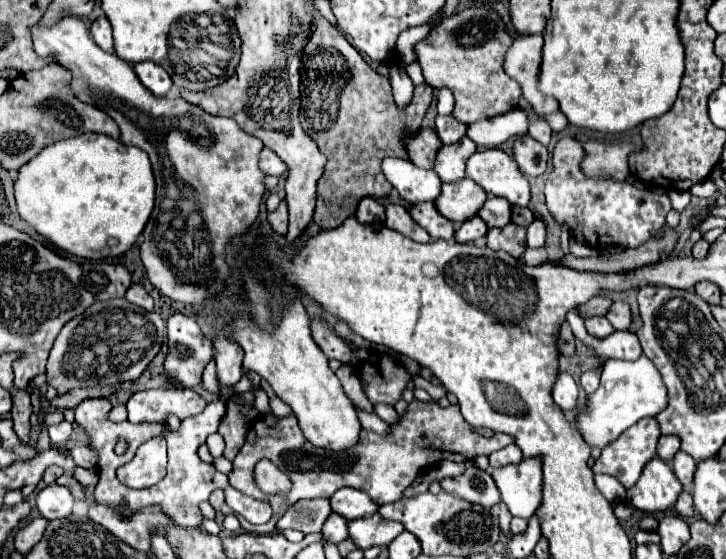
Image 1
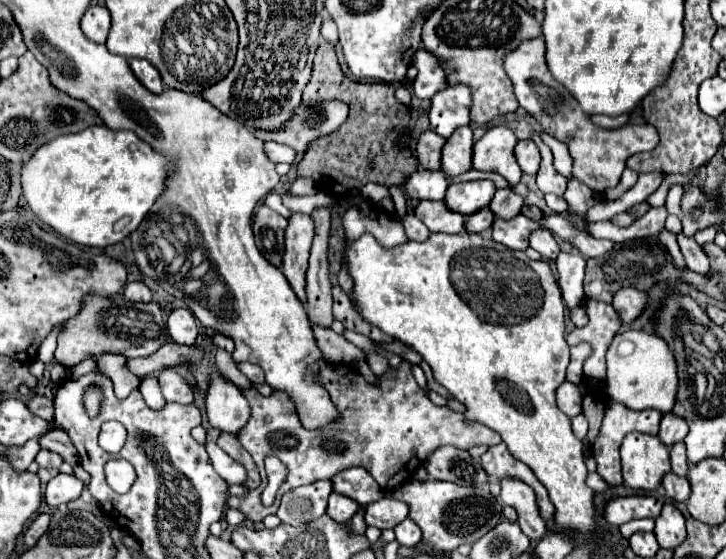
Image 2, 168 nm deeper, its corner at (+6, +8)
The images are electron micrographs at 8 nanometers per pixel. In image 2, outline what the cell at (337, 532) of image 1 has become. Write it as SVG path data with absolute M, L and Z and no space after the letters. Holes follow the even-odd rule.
M332 493L330 495L330 501L328 501L328 515L338 521L338 523L344 523L344 521L350 521L352 515L358 511L358 503L352 503L352 499L346 499L344 495L338 495L338 493Z

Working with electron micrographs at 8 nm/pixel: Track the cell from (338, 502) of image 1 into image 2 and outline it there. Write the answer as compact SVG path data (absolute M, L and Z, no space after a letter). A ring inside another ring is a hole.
M348 467L332 479L334 491L354 499L358 505L368 505L384 497L380 485L364 467Z

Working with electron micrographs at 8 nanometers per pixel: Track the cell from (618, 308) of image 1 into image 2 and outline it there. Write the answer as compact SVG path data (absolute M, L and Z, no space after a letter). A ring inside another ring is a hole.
M626 287L626 289L620 289L614 295L612 305L618 311L620 319L630 325L648 307L648 293L640 291L640 289L634 289L634 287Z

